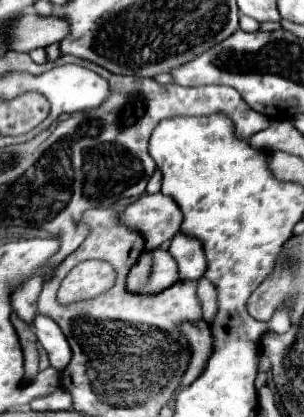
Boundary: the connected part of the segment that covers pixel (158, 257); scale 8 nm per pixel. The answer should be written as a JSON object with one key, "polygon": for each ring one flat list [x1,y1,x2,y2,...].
{"polygon":[[156,248,152,252,152,256,154,256,154,268,152,268,150,280,144,286,144,290,140,290,138,294,156,294,156,292,162,292,164,288,168,288,180,280,176,262,172,260,172,256,166,250]]}

